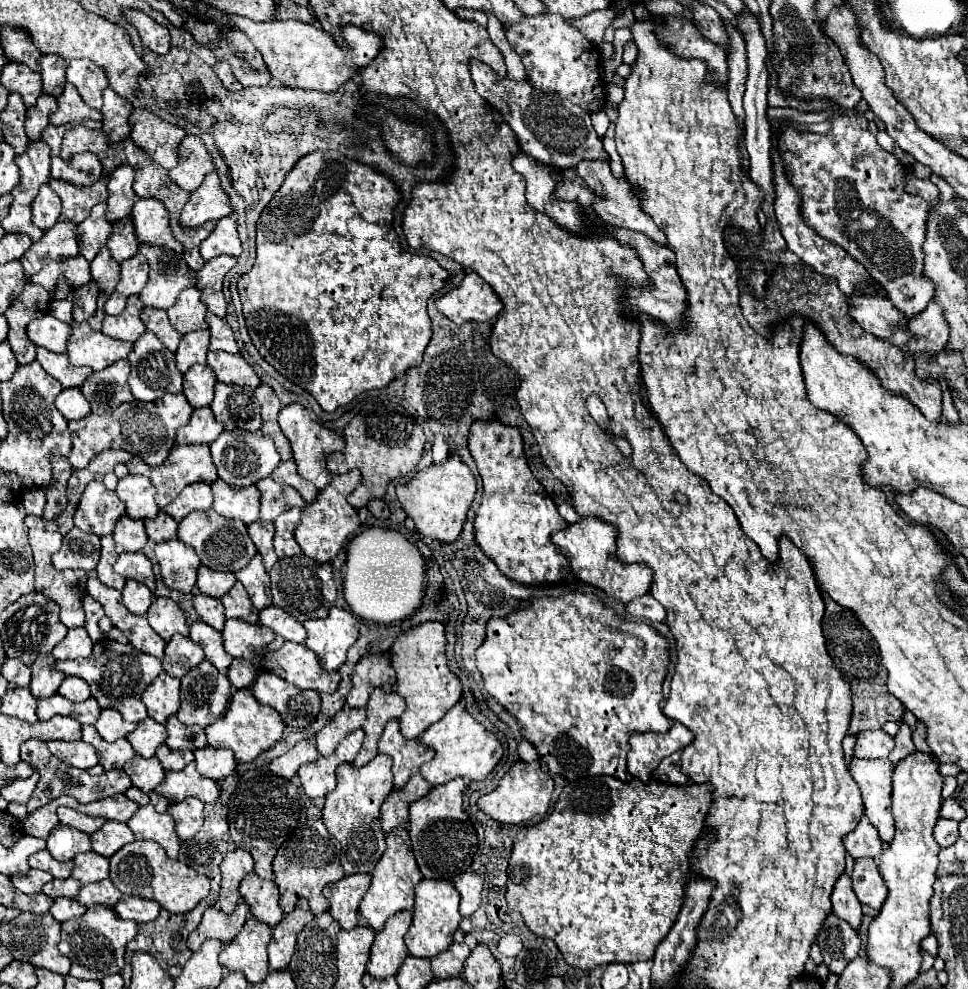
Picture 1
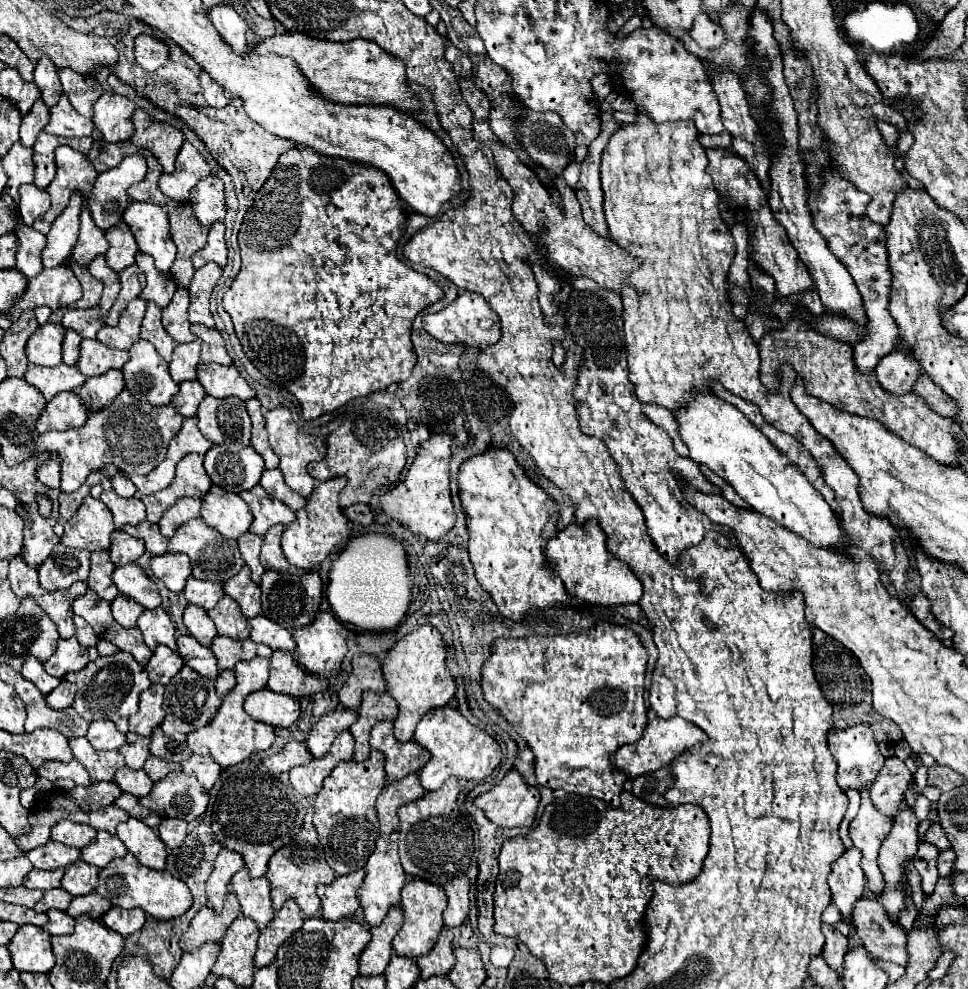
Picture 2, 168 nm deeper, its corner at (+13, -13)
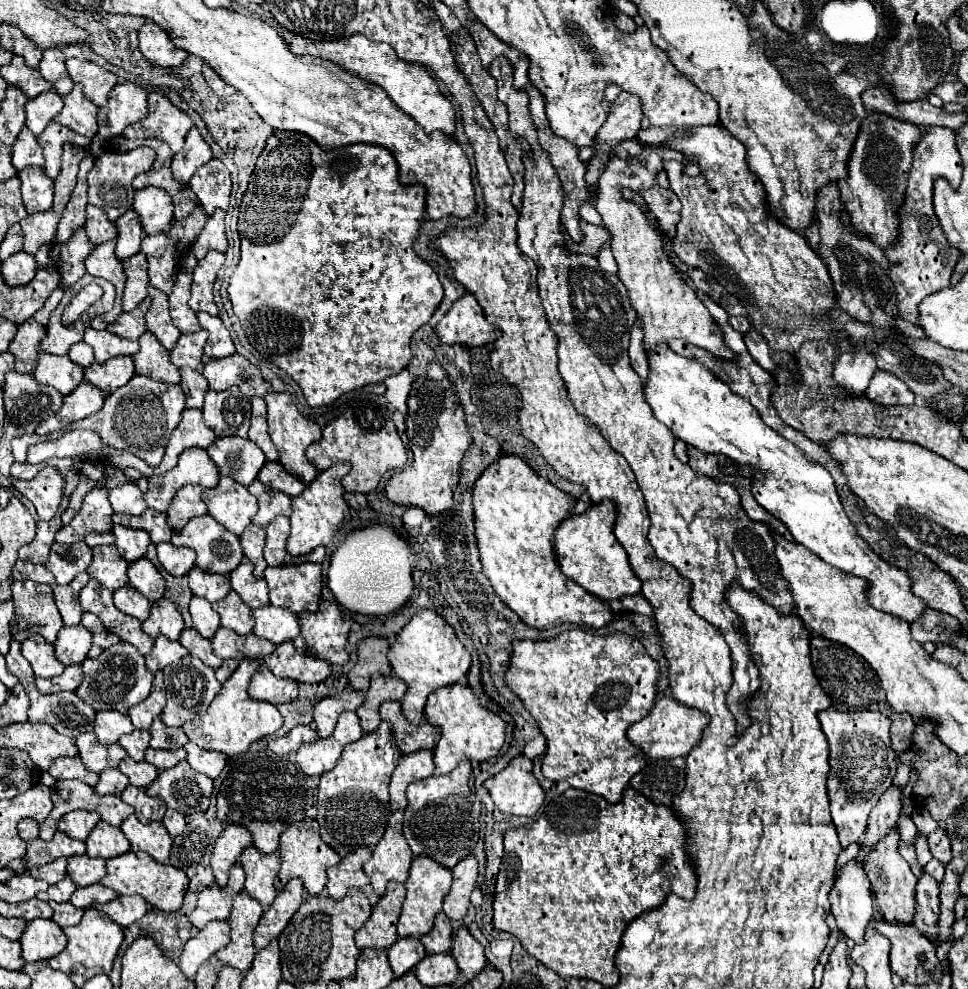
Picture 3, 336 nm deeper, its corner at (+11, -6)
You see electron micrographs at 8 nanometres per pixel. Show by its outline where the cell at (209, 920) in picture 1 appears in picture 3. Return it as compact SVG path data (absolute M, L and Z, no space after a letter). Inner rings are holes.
M237 862L233 864L229 882L225 886L211 884L199 894L197 908L189 916L189 922L195 928L203 928L211 920L227 920L231 914L231 900L235 894L243 890L243 884L245 884L245 872L243 866Z

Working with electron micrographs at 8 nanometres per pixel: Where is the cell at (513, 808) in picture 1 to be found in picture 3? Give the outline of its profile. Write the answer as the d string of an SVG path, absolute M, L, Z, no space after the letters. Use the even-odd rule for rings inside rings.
M515 756L505 770L485 782L495 806L505 814L533 816L545 800L545 792L533 776L533 762Z

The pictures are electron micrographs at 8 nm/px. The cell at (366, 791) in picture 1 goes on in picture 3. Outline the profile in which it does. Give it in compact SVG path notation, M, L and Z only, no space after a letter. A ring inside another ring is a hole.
M381 722L371 734L363 734L359 740L345 746L337 766L325 772L319 780L317 794L317 822L321 838L343 858L359 846L375 846L385 828L387 816L391 816L389 780L397 766L401 752L395 744L389 722Z

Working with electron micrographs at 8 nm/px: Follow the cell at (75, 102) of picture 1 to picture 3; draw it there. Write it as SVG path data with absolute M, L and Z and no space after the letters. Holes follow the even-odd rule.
M75 84L71 94L63 96L63 102L65 106L55 122L71 128L81 136L93 138L97 134L97 106L83 96L83 86Z

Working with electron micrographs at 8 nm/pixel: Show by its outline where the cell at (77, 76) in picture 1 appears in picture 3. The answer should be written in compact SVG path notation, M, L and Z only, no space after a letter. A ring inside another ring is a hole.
M67 58L67 70L69 70L71 80L75 84L81 84L85 96L97 106L107 104L111 88L119 82L119 78L113 72L109 72L89 60Z

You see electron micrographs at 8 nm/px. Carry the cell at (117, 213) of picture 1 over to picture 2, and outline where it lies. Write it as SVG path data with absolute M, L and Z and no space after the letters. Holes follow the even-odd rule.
M129 155L117 167L99 173L87 207L101 231L107 231L121 221L121 213L129 205L127 187L139 183L145 177L145 171L145 159L141 155Z

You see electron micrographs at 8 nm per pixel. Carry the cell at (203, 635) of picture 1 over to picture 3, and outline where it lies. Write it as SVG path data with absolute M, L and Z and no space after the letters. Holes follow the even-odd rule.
M185 628L183 634L181 634L181 638L179 638L179 642L189 650L191 656L197 656L207 666L211 666L215 670L221 666L223 660L219 656L215 656L215 652L211 648L211 640L203 638L195 628Z

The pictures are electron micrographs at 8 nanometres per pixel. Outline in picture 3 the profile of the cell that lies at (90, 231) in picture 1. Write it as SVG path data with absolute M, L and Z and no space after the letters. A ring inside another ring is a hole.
M87 206L87 224L85 224L85 230L87 230L87 236L89 240L97 246L97 244L103 244L107 240L115 240L117 238L117 228L115 224L107 218L107 214L97 208L97 206Z

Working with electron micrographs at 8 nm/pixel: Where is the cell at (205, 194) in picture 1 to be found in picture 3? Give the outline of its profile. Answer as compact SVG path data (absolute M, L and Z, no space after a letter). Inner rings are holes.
M211 158L207 164L203 164L191 176L189 186L209 214L213 214L213 210L217 208L227 210L231 194L231 178L229 170L223 166L219 158Z

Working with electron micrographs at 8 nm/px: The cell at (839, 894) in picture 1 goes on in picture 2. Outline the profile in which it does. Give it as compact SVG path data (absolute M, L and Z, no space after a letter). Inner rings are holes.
M821 923L821 931L825 935L825 945L823 945L823 957L829 963L831 969L835 969L837 973L841 973L843 969L843 957L847 953L847 937L841 935L833 925L829 923Z

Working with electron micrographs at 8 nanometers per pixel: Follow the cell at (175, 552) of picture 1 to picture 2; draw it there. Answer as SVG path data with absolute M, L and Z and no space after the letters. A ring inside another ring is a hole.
M163 553L157 557L151 557L151 571L157 579L165 583L169 591L183 591L185 581L191 575L189 557L181 553Z

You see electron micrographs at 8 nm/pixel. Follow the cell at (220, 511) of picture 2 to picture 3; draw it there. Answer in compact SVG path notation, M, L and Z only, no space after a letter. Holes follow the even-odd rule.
M221 476L215 488L203 492L203 502L209 514L237 536L251 524L257 512L257 500L249 494L247 486L227 476Z

